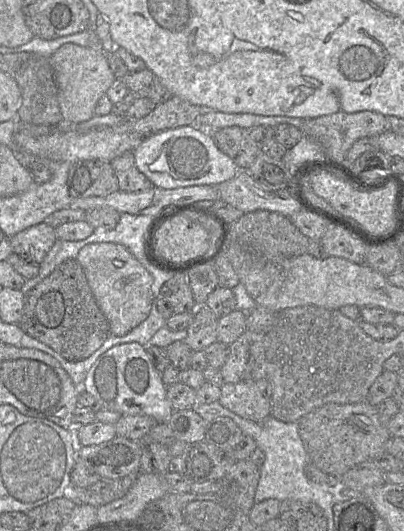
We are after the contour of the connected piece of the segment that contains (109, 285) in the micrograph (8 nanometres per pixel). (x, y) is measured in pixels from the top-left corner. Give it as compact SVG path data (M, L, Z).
M110 242L90 243L80 249L76 260L83 269L97 306L108 321L111 335L124 336L148 317L153 302L153 277L124 246Z

